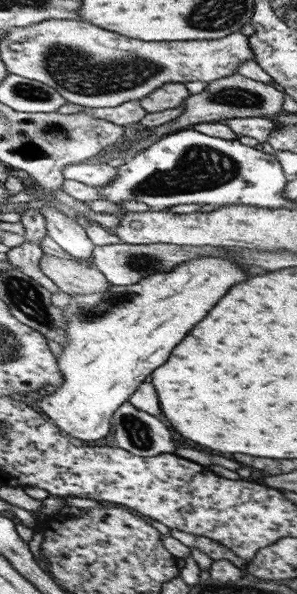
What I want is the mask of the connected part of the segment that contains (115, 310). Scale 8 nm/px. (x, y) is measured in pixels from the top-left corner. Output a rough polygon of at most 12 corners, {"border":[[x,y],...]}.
{"border":[[199,256],[70,295],[39,410],[94,445],[243,270]]}

